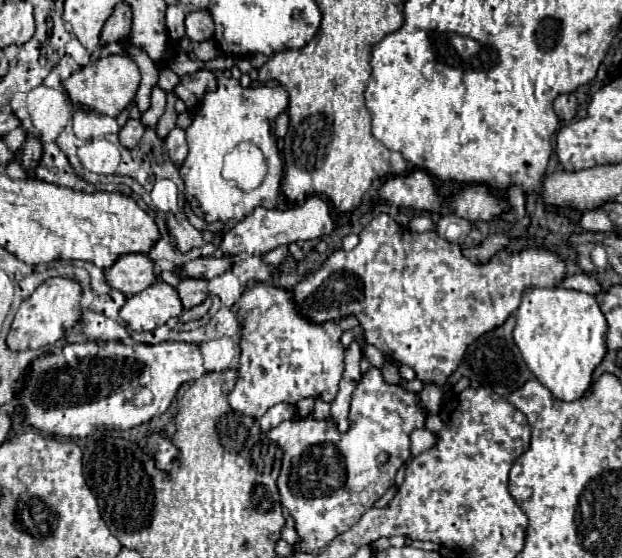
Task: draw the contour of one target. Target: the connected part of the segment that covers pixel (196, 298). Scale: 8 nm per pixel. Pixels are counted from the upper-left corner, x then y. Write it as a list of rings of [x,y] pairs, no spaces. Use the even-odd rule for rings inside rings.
[[[182,278],[180,284],[176,286],[176,292],[182,300],[184,310],[190,310],[194,306],[198,306],[200,302],[204,302],[204,298],[208,296],[208,288],[206,288],[206,280],[202,278]]]

